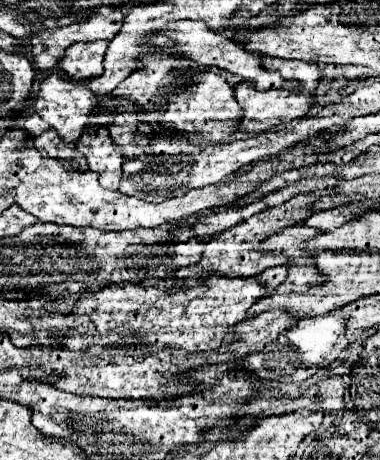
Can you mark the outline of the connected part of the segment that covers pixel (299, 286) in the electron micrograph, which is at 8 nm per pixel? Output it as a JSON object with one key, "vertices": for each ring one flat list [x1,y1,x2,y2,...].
{"vertices":[[288,266,286,280,278,286,278,292,306,292,314,284,322,284,326,278,316,272,314,266]]}

